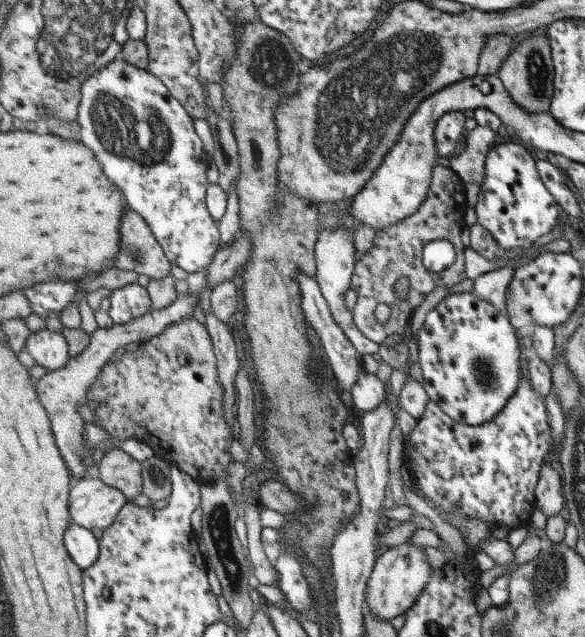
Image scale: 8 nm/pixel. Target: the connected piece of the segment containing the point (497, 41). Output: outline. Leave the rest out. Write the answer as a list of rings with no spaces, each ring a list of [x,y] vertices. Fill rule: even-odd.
[[[503,34],[487,36],[479,52],[477,75],[493,75],[511,50],[512,37]]]

